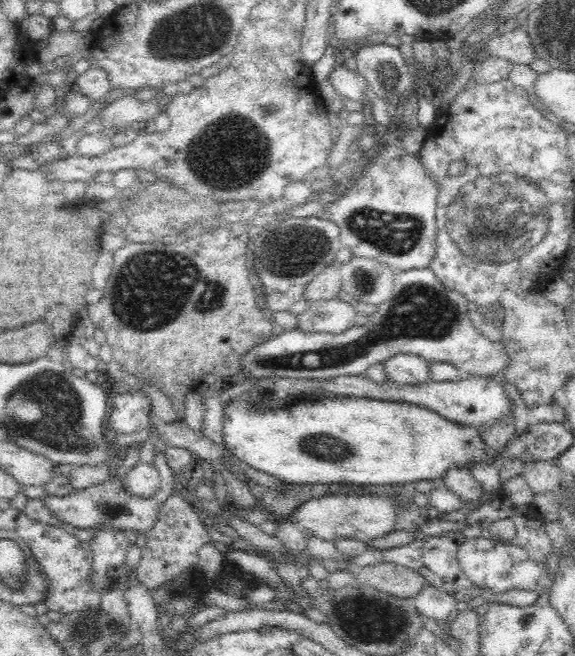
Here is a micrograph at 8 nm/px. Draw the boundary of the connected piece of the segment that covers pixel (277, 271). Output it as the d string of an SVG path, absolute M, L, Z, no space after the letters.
M287 213L265 226L272 234L272 244L262 254L252 254L252 271L262 279L266 293L266 311L288 311L292 305L304 299L306 285L319 273L335 265L336 253L341 247L340 228L325 216L293 217Z

